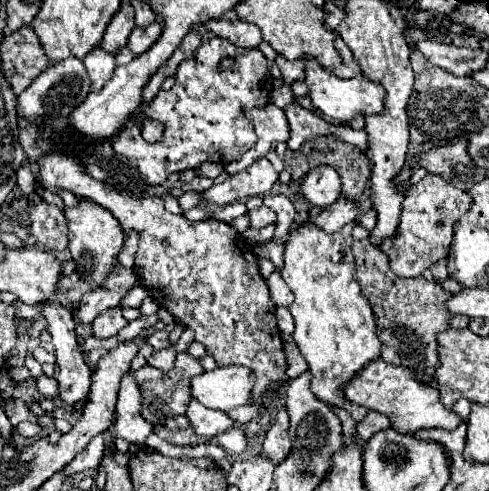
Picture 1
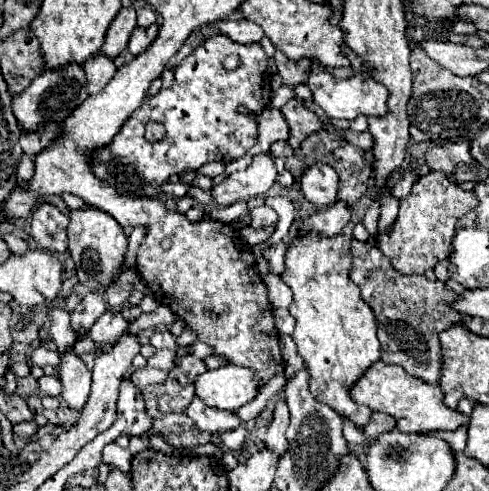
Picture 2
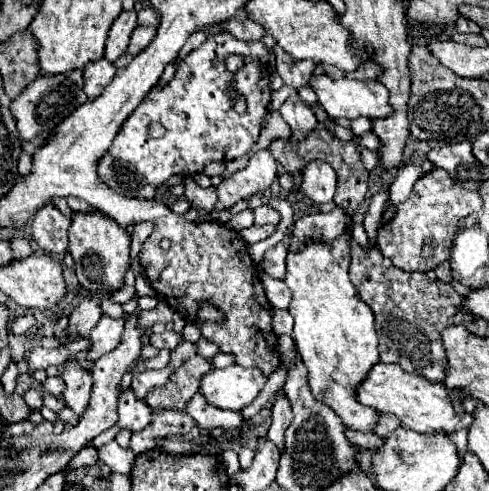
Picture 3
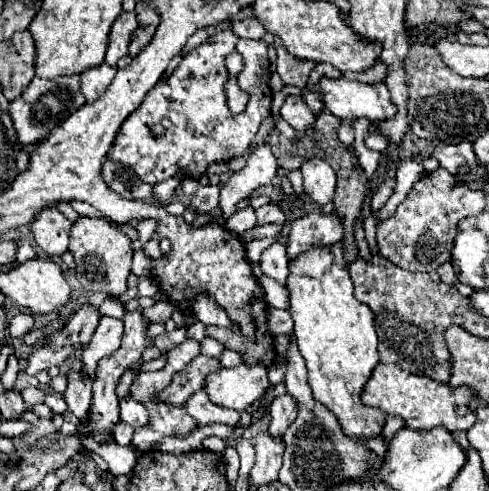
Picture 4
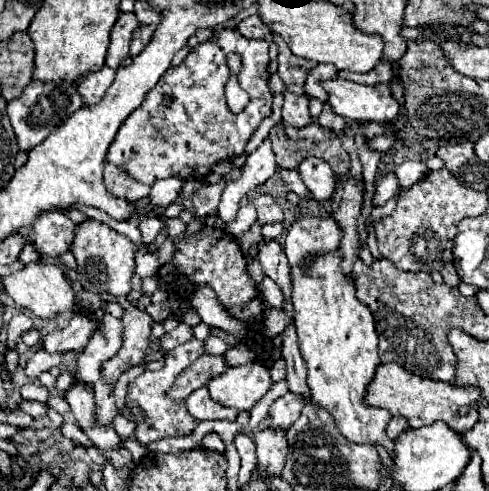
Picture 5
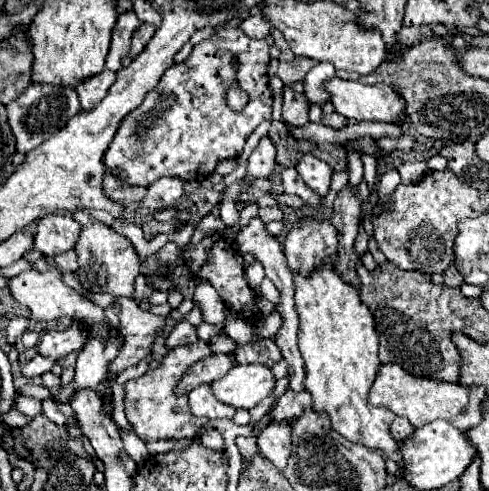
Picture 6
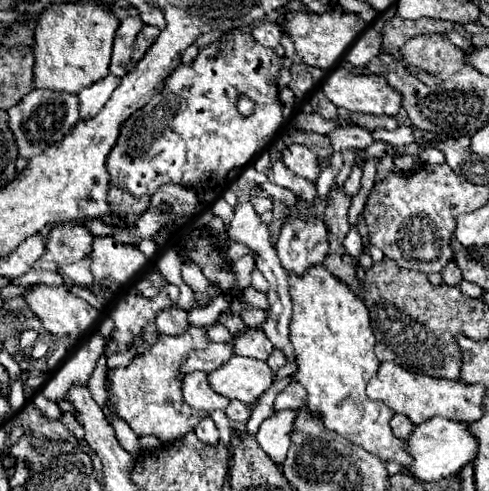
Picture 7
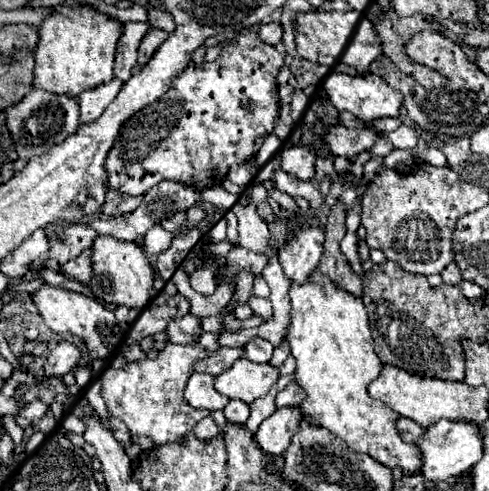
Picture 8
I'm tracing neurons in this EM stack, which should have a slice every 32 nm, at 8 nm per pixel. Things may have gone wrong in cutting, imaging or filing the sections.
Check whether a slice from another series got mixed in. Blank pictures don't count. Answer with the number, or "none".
none

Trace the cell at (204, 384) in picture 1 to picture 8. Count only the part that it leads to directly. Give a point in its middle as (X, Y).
(246, 381)

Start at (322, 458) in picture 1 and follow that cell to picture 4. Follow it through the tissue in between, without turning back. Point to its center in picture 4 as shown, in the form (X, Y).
(318, 456)

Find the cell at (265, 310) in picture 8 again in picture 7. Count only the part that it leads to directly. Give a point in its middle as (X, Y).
(255, 299)

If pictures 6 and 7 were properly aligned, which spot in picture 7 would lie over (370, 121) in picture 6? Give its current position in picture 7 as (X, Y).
(361, 112)

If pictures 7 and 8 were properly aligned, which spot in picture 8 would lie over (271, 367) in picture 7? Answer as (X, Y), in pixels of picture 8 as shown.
(270, 368)

